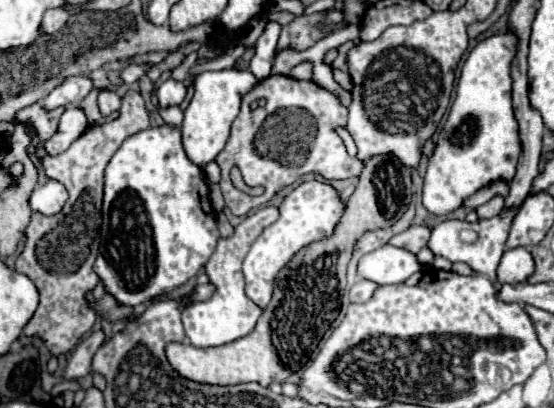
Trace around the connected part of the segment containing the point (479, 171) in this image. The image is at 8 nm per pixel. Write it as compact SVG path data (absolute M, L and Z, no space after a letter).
M514 30L496 32L480 40L468 54L456 98L448 120L442 128L442 138L430 158L424 176L424 208L432 214L444 216L456 210L464 198L496 180L512 180L520 154L518 120L512 108L512 60L520 48Z

